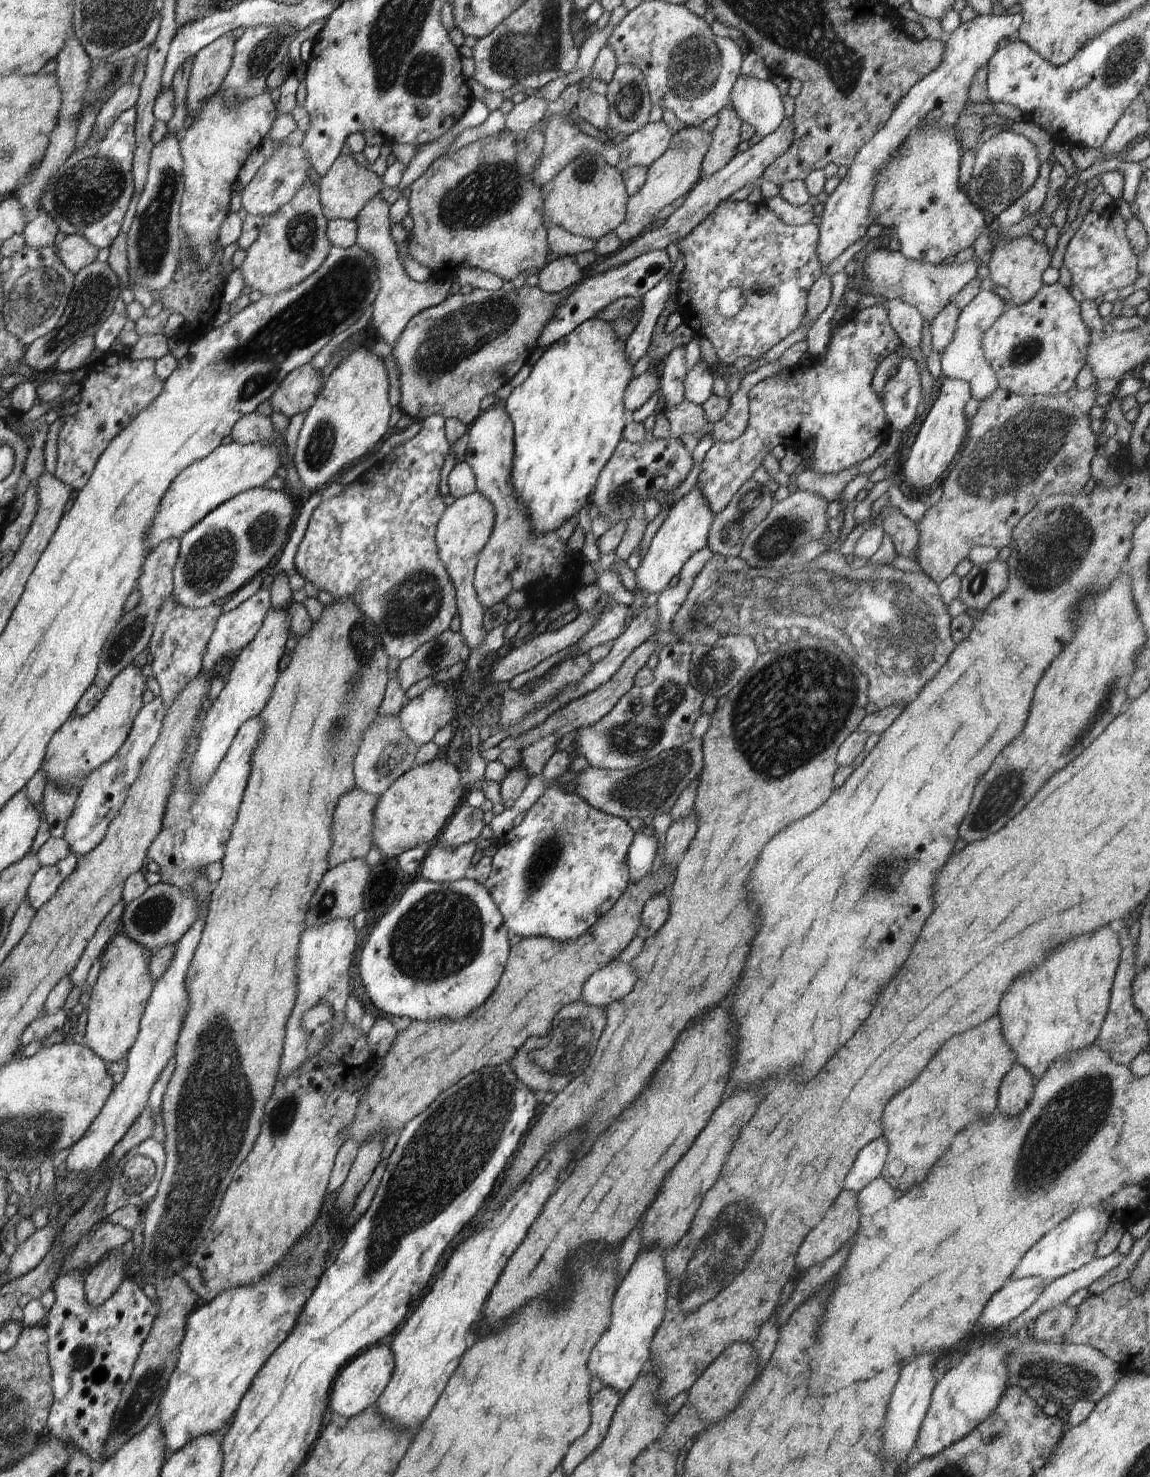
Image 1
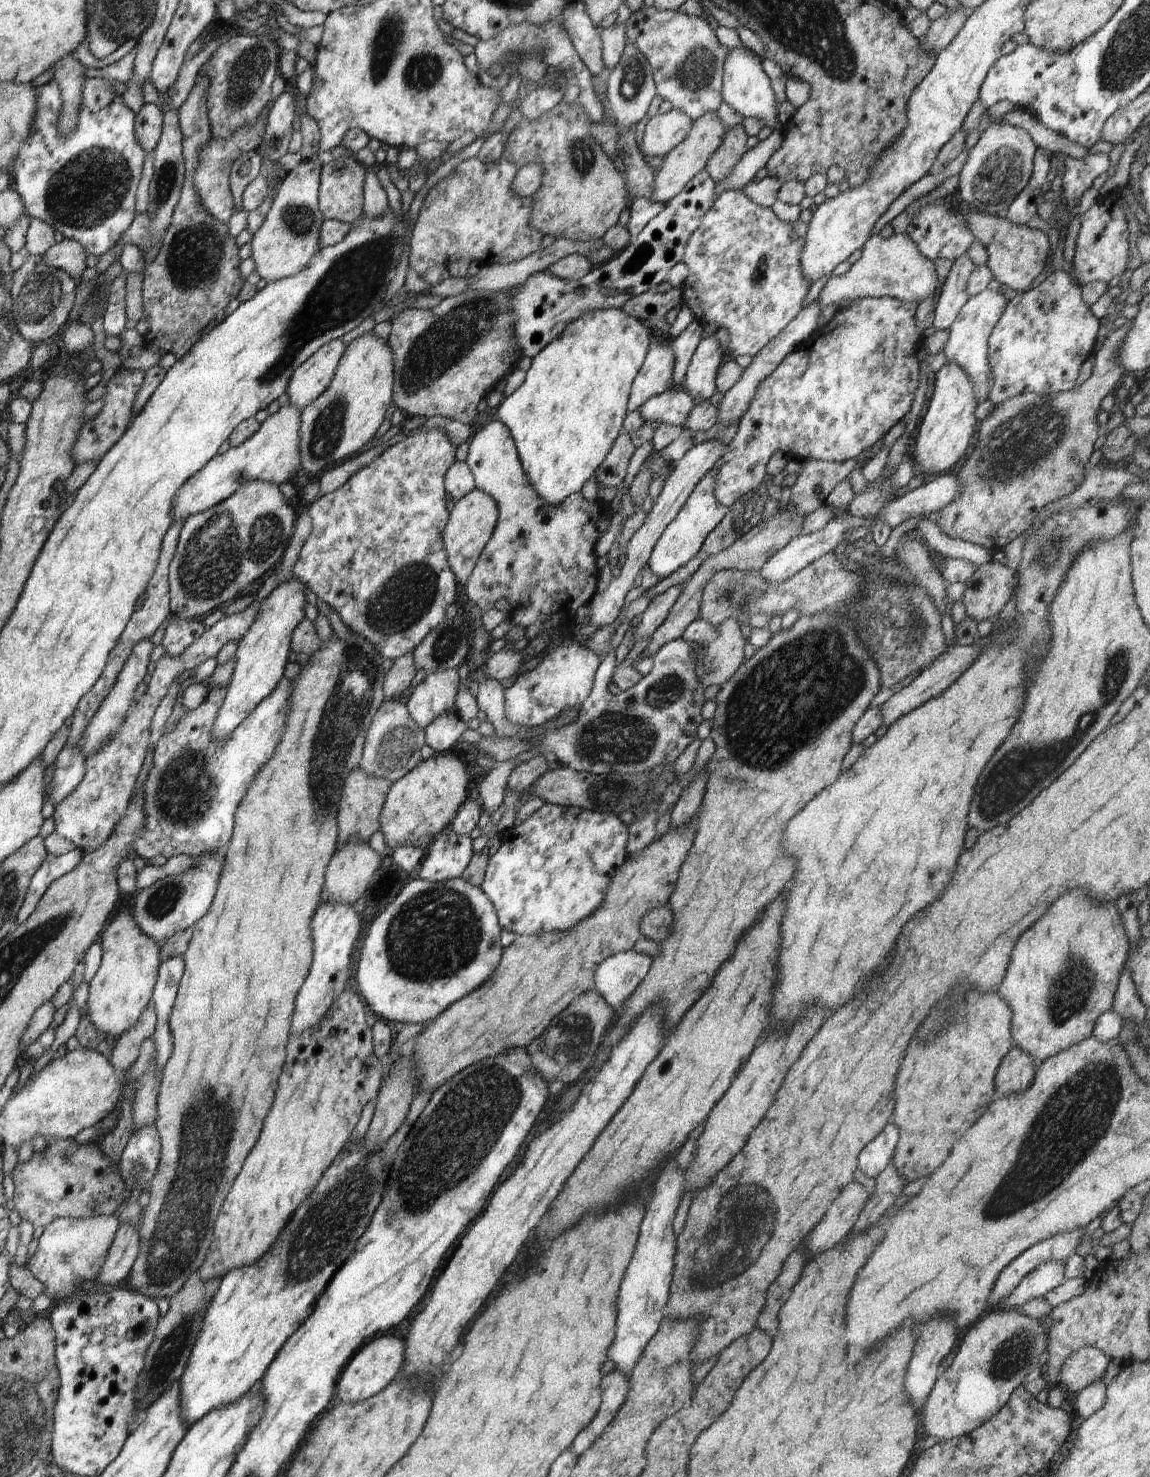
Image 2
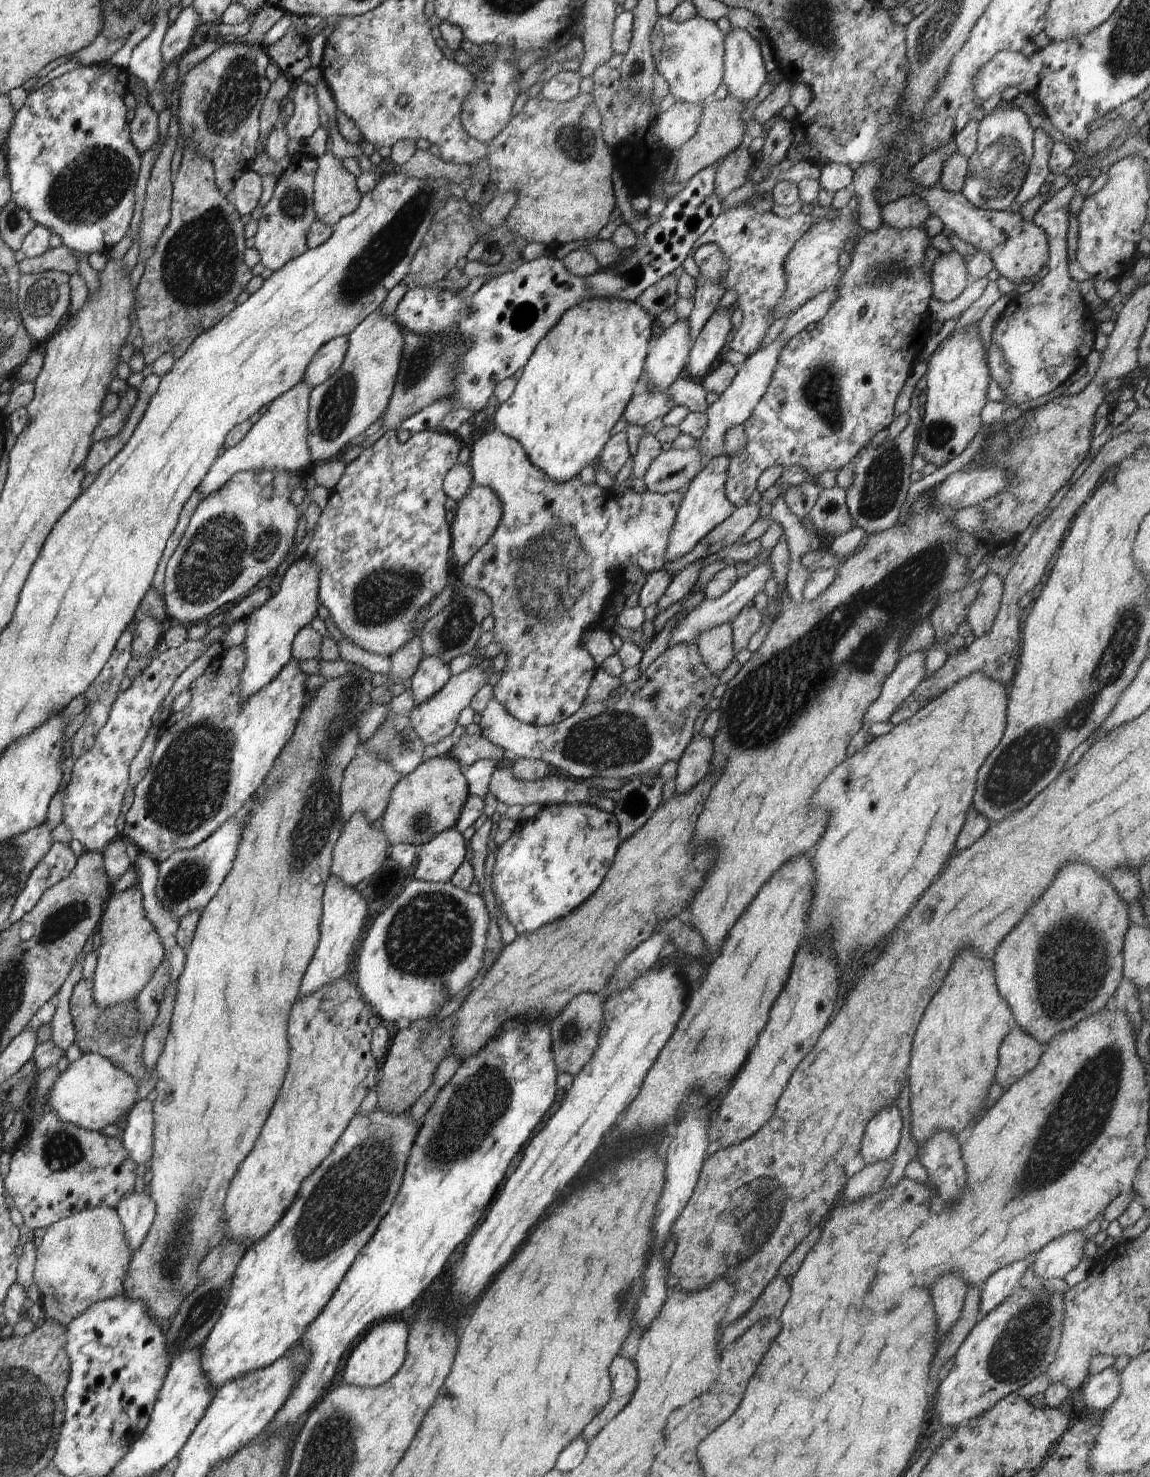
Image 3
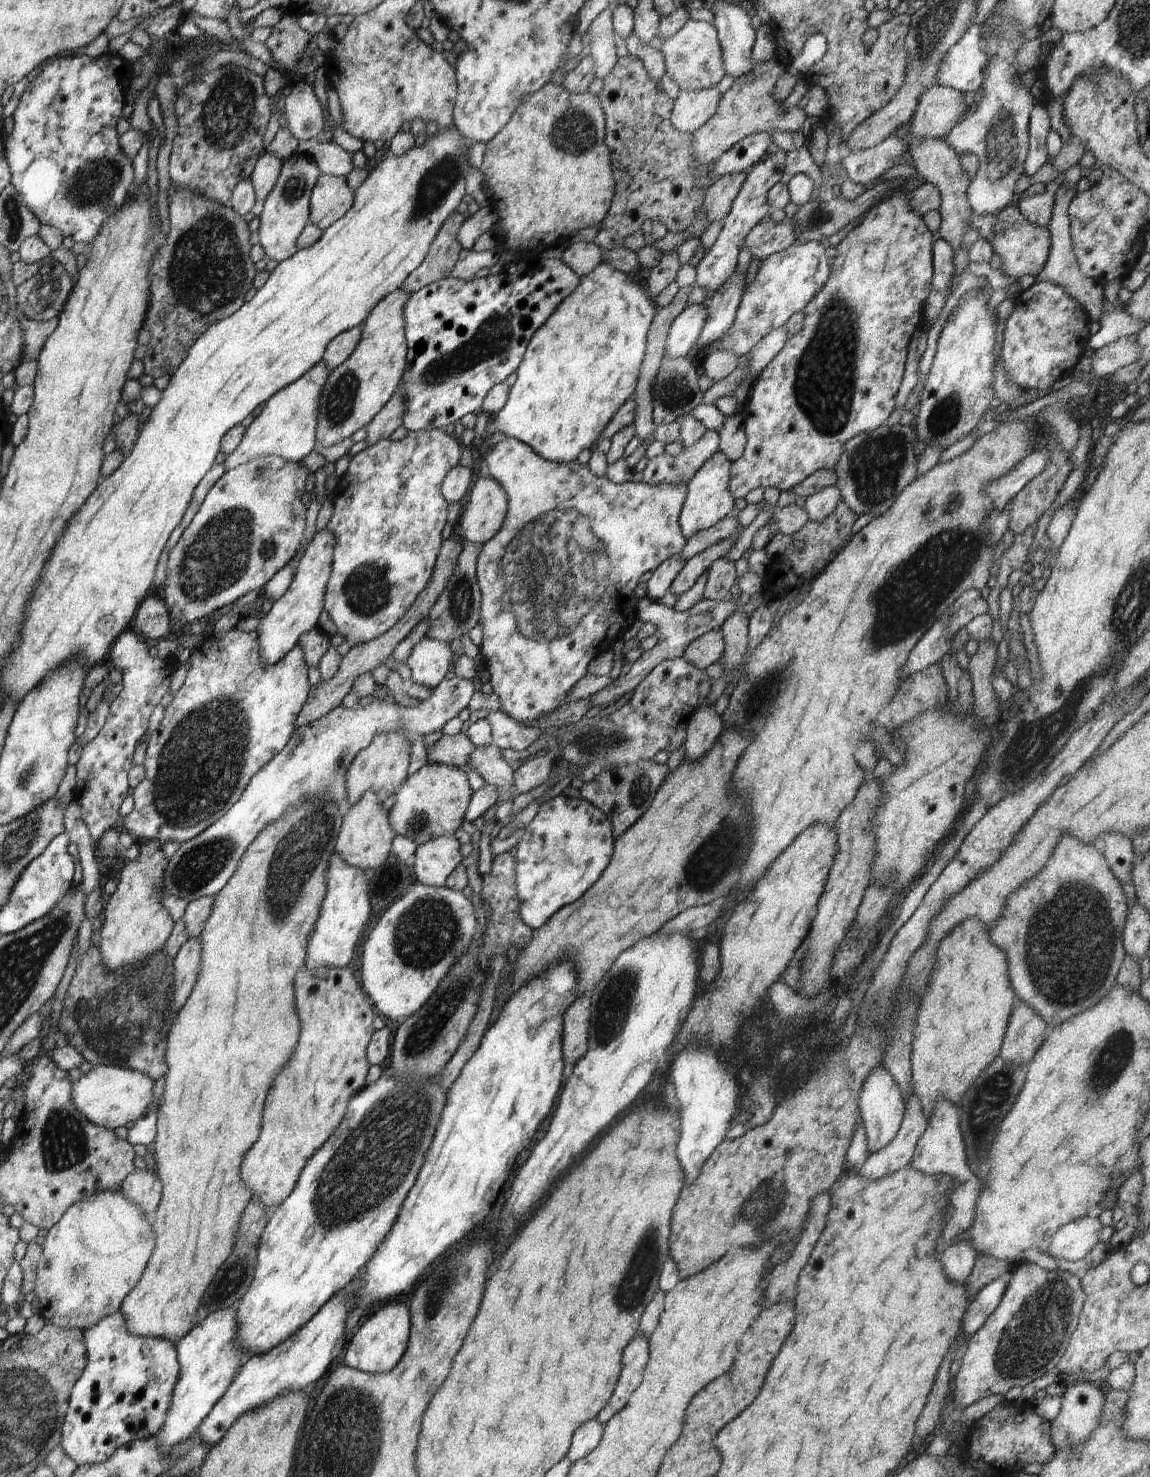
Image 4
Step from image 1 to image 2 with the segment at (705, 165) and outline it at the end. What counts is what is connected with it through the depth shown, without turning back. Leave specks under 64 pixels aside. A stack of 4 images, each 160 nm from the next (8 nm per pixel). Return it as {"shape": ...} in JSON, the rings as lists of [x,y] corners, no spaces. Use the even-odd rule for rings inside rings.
{"shape":[[[742,124],[727,128],[720,148],[708,159],[705,169],[715,182],[723,181],[740,162],[748,150],[746,134]]]}

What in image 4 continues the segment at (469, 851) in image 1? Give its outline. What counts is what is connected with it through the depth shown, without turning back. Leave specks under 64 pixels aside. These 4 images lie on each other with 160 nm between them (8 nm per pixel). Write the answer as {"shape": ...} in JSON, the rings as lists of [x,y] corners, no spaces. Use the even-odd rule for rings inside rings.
{"shape":[[[440,836],[417,846],[414,882],[432,887],[445,887],[450,874],[462,863],[460,842],[454,836]]]}

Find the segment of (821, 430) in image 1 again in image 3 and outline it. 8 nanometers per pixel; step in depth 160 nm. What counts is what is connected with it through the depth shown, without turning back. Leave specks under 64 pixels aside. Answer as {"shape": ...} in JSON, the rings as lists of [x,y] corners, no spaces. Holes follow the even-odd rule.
{"shape":[[[882,223],[875,231],[862,231],[856,238],[855,246],[851,254],[850,262],[844,274],[840,274],[837,279],[835,291],[837,299],[830,305],[827,313],[816,322],[816,327],[808,332],[803,330],[796,336],[793,336],[780,351],[777,363],[773,368],[772,378],[770,379],[766,392],[756,403],[752,414],[743,422],[745,435],[747,436],[746,448],[742,454],[729,458],[729,467],[727,470],[727,479],[725,482],[725,495],[728,500],[735,506],[741,507],[748,503],[752,492],[756,490],[756,482],[760,474],[772,466],[782,466],[783,472],[789,466],[800,466],[808,472],[810,477],[826,472],[826,470],[846,470],[854,456],[860,449],[868,445],[872,439],[883,436],[894,420],[894,403],[906,378],[910,375],[913,366],[916,364],[918,357],[926,340],[930,337],[930,323],[928,314],[930,305],[933,304],[933,284],[931,278],[927,275],[930,272],[924,270],[924,260],[926,260],[926,249],[928,248],[928,235],[925,230],[917,226],[897,229],[892,225]]]}

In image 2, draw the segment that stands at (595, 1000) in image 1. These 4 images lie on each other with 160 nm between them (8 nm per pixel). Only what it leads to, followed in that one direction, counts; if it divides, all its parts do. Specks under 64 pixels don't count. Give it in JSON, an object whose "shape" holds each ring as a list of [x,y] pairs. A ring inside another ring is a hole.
{"shape":[[[636,949],[613,954],[597,966],[595,990],[616,1012],[644,980],[652,961],[649,954]]]}

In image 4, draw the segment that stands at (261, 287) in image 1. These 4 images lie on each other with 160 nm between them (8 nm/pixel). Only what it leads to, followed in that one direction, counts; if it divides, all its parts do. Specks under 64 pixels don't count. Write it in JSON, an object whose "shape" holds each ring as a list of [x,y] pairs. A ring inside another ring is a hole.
{"shape":[[[296,152],[291,158],[283,160],[278,182],[268,194],[260,214],[259,245],[269,260],[280,263],[296,254],[298,238],[310,223],[311,193],[320,174],[318,166],[310,156]]]}

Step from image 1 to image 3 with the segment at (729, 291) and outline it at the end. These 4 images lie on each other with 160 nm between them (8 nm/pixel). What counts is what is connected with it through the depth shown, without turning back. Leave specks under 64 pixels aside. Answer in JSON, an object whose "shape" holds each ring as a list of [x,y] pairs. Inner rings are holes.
{"shape":[[[736,204],[729,211],[720,213],[712,226],[693,244],[693,250],[681,264],[684,272],[697,279],[699,268],[693,259],[693,252],[706,243],[714,243],[727,258],[729,269],[723,278],[725,291],[732,288],[736,292],[738,309],[736,332],[729,344],[735,351],[747,357],[759,348],[769,326],[774,322],[771,310],[784,294],[785,274],[784,259],[792,250],[797,240],[804,236],[814,224],[814,217],[796,213],[789,217],[779,217],[773,212],[760,212],[746,204]]]}

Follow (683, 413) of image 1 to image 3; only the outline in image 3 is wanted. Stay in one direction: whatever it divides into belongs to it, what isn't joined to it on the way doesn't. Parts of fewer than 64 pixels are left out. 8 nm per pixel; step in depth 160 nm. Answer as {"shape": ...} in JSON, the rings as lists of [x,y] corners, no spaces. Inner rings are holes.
{"shape":[[[638,389],[628,401],[622,418],[627,425],[647,425],[651,420],[664,417],[675,405],[668,399],[665,390]]]}

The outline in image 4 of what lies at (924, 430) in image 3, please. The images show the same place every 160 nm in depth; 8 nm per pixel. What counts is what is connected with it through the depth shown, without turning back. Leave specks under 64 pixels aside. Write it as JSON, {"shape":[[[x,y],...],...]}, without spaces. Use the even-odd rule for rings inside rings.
{"shape":[[[982,288],[966,291],[958,304],[948,315],[945,325],[937,340],[936,352],[931,364],[930,374],[919,398],[919,412],[916,417],[916,432],[918,438],[922,437],[928,445],[934,444],[948,448],[954,442],[966,437],[978,424],[982,414],[990,407],[994,400],[995,388],[993,380],[997,365],[996,325],[995,311],[988,309],[989,296],[982,293]]]}

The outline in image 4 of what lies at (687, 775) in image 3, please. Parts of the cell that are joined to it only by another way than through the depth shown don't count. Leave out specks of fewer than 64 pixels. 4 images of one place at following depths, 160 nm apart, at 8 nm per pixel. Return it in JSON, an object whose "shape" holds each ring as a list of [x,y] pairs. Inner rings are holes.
{"shape":[[[706,703],[696,708],[688,722],[687,738],[682,746],[683,760],[696,762],[698,758],[704,758],[706,752],[710,752],[710,748],[723,732],[720,718],[721,716],[714,712],[713,706],[706,706]]]}

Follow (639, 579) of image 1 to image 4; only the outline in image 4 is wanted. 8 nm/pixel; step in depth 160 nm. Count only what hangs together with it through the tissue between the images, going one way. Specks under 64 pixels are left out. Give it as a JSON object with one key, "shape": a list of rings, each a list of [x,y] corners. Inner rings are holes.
{"shape":[[[715,452],[689,480],[687,497],[679,514],[680,530],[690,538],[697,530],[714,526],[720,519],[736,511],[731,490],[729,489],[732,461],[722,452]]]}

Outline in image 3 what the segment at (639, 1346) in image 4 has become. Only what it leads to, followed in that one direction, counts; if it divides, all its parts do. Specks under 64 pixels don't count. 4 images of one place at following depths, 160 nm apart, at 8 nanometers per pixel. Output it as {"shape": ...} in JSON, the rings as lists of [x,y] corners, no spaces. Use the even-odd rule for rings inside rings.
{"shape":[[[618,1356],[610,1366],[610,1378],[612,1378],[612,1398],[610,1398],[610,1402],[604,1406],[604,1410],[582,1432],[582,1436],[588,1442],[632,1400],[632,1394],[636,1390],[636,1382],[638,1382],[636,1364],[629,1358]]]}

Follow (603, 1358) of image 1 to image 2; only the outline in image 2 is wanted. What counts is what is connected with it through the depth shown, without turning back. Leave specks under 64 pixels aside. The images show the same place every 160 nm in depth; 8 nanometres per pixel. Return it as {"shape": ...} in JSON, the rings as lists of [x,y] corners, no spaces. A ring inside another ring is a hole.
{"shape":[[[674,1161],[668,1162],[658,1174],[652,1202],[648,1204],[646,1216],[640,1226],[636,1252],[620,1284],[615,1339],[608,1348],[607,1358],[612,1360],[615,1368],[621,1370],[627,1377],[638,1362],[644,1347],[659,1329],[661,1320],[666,1316],[669,1288],[673,1277],[673,1258],[677,1245],[677,1238],[672,1230],[672,1221],[676,1216],[678,1204],[685,1194],[687,1184],[685,1170],[684,1167],[676,1166]]]}

